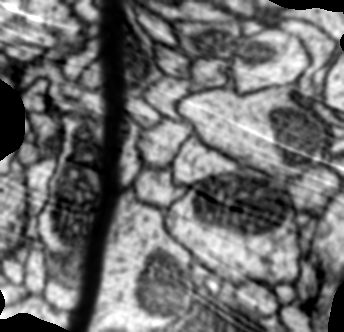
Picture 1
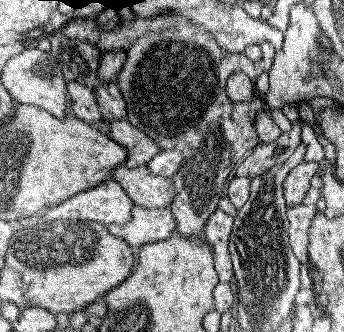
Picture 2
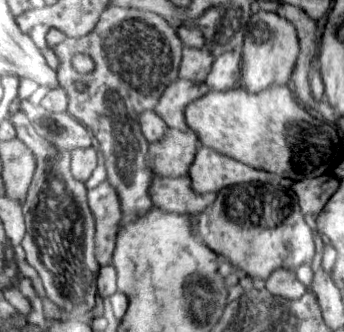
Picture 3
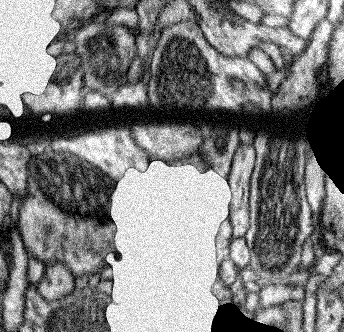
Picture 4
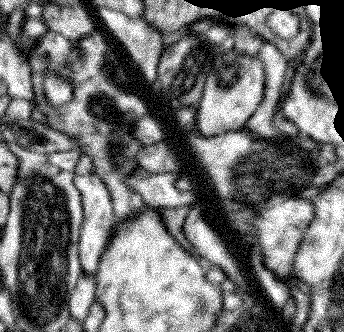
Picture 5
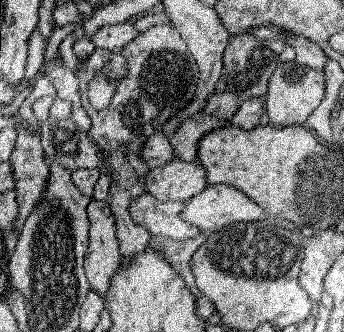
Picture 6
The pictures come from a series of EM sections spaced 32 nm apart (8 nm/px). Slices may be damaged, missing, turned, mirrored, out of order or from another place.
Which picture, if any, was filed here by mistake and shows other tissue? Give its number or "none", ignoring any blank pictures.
none

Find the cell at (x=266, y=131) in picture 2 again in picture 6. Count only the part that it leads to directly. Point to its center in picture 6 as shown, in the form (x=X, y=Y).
(x=62, y=110)

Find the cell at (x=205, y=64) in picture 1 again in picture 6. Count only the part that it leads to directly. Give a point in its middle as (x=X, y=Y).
(x=247, y=117)

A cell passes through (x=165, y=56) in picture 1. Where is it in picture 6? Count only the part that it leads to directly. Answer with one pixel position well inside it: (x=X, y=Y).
(x=223, y=106)

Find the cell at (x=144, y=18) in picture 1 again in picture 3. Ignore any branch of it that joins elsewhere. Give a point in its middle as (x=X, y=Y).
(x=192, y=38)

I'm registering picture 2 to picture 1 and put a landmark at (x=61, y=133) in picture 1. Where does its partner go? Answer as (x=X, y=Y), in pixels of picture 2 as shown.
(x=287, y=180)

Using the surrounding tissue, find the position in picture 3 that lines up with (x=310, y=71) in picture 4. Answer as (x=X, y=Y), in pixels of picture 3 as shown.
(x=11, y=44)

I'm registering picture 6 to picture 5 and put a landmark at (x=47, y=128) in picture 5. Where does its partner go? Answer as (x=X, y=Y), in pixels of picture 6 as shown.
(x=83, y=132)

